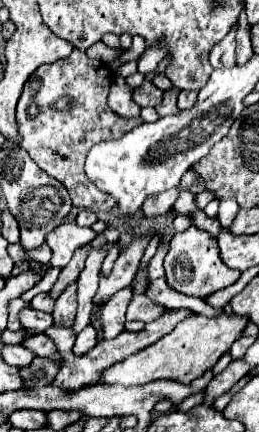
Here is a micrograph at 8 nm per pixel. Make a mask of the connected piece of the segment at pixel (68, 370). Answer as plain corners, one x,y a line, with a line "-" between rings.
181,308
181,310
175,310
175,312
171,312
171,314
163,314
163,316
159,316
157,320
145,324
145,328
139,330
139,332
127,332
127,330
125,330
125,332
121,332
121,334
119,334
117,338
113,338
113,340
103,340
103,342
99,342
91,352
87,352
87,354
81,356
81,358
75,358
73,352
71,352
71,348
73,348
73,344
75,344
75,336
73,336
71,332
59,334
59,326
49,326
49,328
45,330
45,334
55,342
59,354
65,358
63,366
59,368
59,372
57,372
57,376
53,378
51,384
53,384
53,386
59,386
59,388
63,388
63,390
69,390
69,392
81,390
81,388
85,388
85,386
95,386
95,384
99,384
99,382
101,382
101,376
103,376
103,372
105,372
107,368
111,368
113,364
125,360
127,356
131,356
131,354
135,354
135,352
147,348
149,344
157,342
157,340
163,338
167,332
171,332
179,320
187,318
189,314
191,314
191,312
189,312
189,310
183,310
183,308

